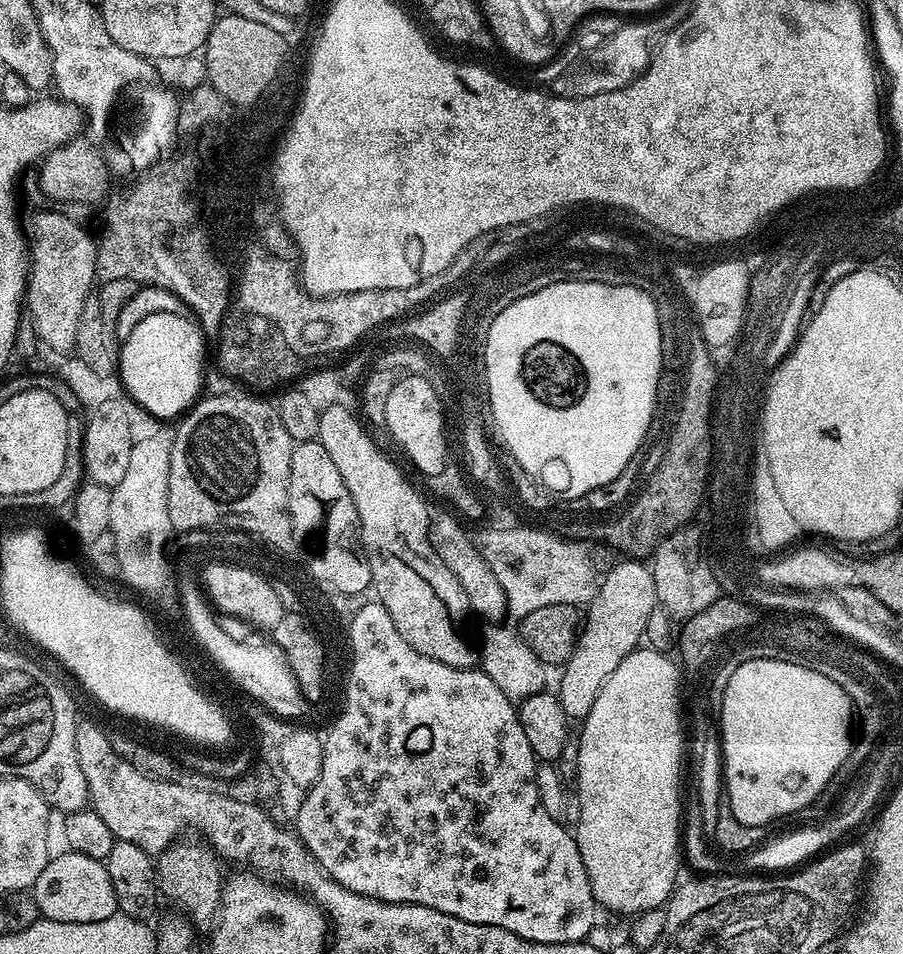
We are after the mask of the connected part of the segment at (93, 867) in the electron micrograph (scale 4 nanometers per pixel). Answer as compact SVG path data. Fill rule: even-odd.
M64 850L61 856L53 855L47 866L38 874L36 883L30 889L41 917L54 922L81 924L102 922L117 915L116 895L110 882L110 874L103 863L86 854Z

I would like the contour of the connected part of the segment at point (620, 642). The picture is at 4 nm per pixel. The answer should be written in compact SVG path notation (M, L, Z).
M636 558L620 561L603 573L596 594L587 605L576 648L562 666L561 672L564 673L560 676L558 695L562 710L566 710L572 722L582 722L587 718L594 707L594 698L598 698L598 690L606 686L606 678L610 678L610 674L614 674L614 670L618 670L624 659L645 639L648 619L658 608L651 567Z

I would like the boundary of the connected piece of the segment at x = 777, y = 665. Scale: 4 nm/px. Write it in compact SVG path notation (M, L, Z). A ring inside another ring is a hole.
M757 660L754 664L756 676L744 676L737 674L726 690L726 699L724 704L724 732L726 738L722 742L722 761L723 761L723 787L726 789L726 798L730 802L730 810L734 818L738 818L740 824L746 826L772 826L775 820L780 820L783 816L792 816L795 812L800 812L804 807L811 805L816 801L820 792L834 774L842 766L852 751L854 743L854 734L852 736L852 720L854 721L854 709L848 695L842 694L841 689L830 686L827 681L822 680L814 670L806 666L798 666L790 662L781 660Z

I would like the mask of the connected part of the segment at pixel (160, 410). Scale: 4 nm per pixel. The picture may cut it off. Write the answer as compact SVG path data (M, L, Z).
M150 314L119 345L118 376L123 391L153 417L187 413L197 403L206 376L204 343L206 337L195 319L178 314Z

